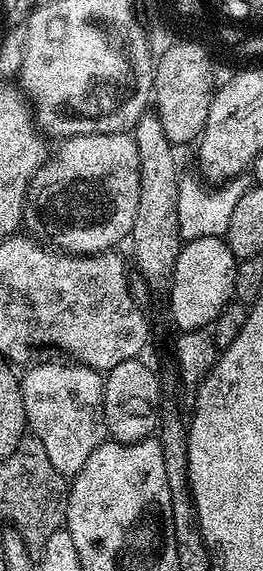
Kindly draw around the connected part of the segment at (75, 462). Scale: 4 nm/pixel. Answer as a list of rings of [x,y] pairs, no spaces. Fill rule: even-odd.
[[[47,361],[39,364],[32,364],[25,372],[28,373],[21,377],[27,427],[30,436],[41,439],[53,467],[71,479],[85,467],[85,459],[109,437],[103,414],[104,374],[78,363],[58,365],[55,361]]]

